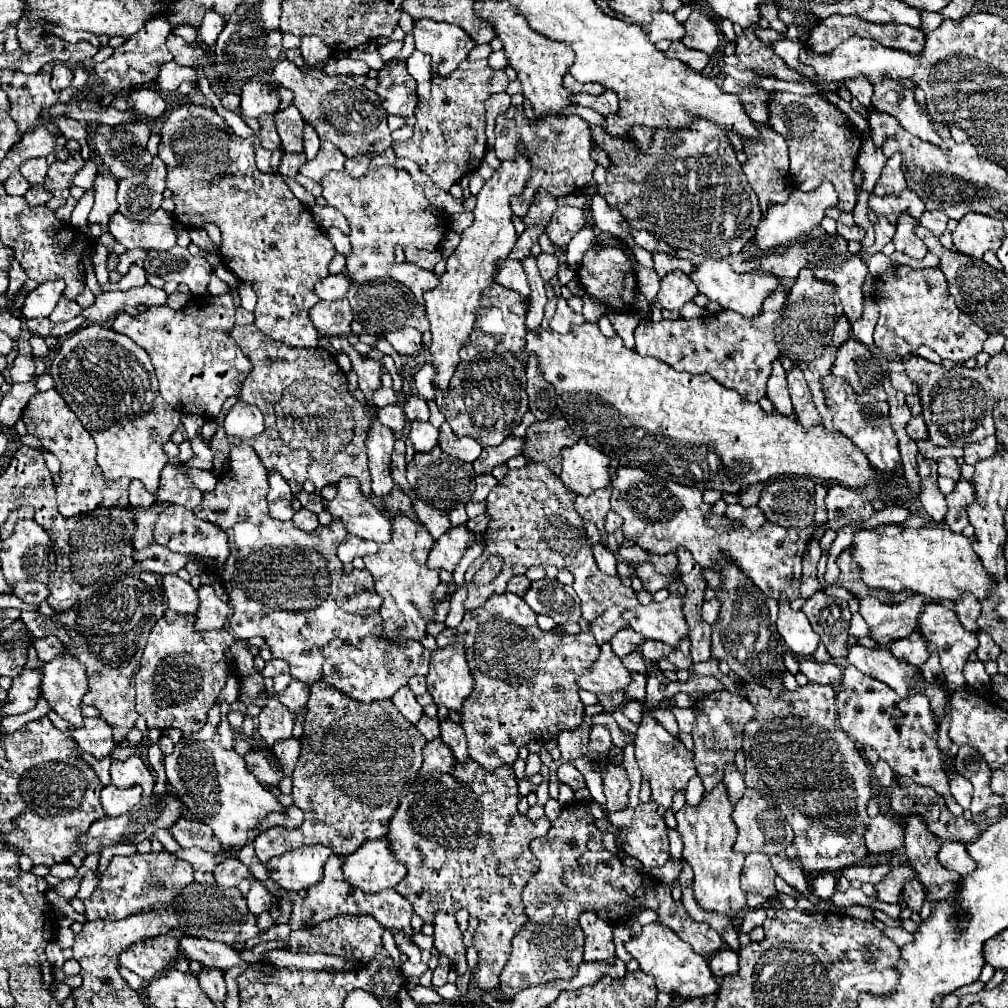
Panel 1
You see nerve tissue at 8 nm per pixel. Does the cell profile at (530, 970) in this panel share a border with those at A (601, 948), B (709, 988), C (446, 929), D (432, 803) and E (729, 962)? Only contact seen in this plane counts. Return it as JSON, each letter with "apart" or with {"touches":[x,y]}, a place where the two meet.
{"A":{"touches":[583,931]},"B":{"touches":[683,939]},"C":"apart","D":{"touches":[523,901]},"E":{"touches":[715,952]}}

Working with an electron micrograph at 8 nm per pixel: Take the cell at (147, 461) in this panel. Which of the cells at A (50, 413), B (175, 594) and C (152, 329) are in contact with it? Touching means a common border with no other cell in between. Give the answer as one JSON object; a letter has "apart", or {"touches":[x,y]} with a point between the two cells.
{"A":{"touches":[90,435]},"B":"apart","C":{"touches":[151,364]}}

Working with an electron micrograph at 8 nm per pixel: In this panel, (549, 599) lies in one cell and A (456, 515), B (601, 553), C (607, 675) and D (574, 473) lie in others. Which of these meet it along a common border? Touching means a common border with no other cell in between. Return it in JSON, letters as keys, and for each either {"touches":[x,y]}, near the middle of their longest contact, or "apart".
{"A":"apart","B":"apart","C":"apart","D":"apart"}

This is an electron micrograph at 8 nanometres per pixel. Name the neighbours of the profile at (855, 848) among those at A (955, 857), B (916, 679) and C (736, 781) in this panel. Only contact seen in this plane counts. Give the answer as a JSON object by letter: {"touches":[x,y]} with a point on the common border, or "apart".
{"A":"apart","B":"apart","C":{"touches":[745,781]}}

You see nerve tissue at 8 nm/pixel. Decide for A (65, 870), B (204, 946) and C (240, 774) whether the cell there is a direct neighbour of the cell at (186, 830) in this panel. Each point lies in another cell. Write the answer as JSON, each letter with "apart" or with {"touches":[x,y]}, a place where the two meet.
{"A":"apart","B":"apart","C":{"touches":[210,827]}}

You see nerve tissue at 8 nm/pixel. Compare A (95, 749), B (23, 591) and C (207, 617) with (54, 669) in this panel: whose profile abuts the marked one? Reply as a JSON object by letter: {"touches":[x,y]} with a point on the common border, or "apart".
{"A":{"touches":[79,725]},"B":"apart","C":"apart"}

